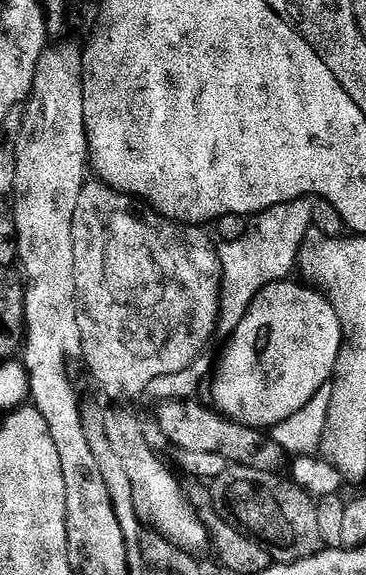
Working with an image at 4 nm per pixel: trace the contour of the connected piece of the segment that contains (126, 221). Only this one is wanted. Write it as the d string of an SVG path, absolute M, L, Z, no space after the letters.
M86 183L76 202L76 211L72 216L72 251L75 252L75 295L77 322L82 340L81 360L86 361L86 369L94 376L94 381L114 400L114 403L126 403L133 397L141 398L152 379L162 375L176 375L184 371L193 361L203 356L206 343L220 321L220 300L222 297L222 268L218 263L216 245L209 236L202 234L198 227L187 227L177 223L163 223L161 220L145 221L136 210L130 209L131 198L125 193L111 189L101 183Z

